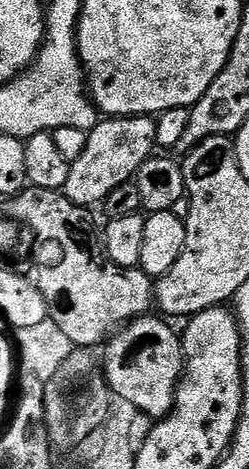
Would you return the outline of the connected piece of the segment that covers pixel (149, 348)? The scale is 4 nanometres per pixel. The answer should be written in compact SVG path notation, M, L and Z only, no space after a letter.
M143 315L121 326L105 342L106 381L115 398L134 403L139 413L147 413L152 419L161 419L170 414L178 383L182 380L182 339L169 320L161 316Z

